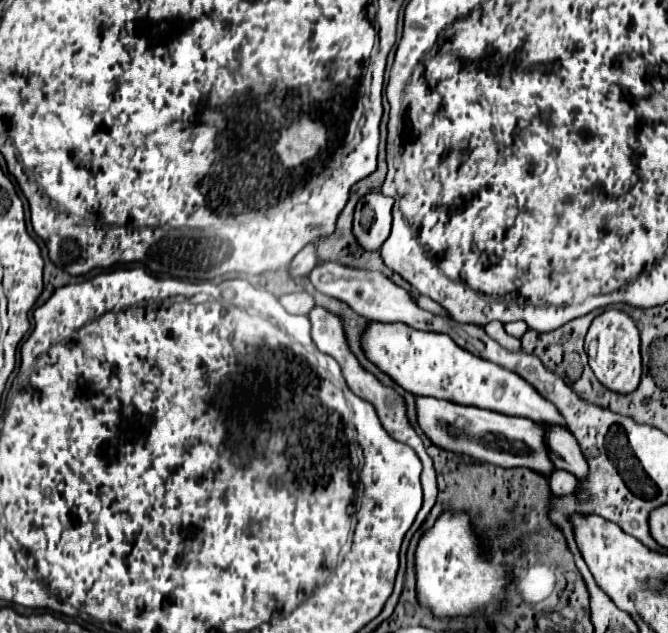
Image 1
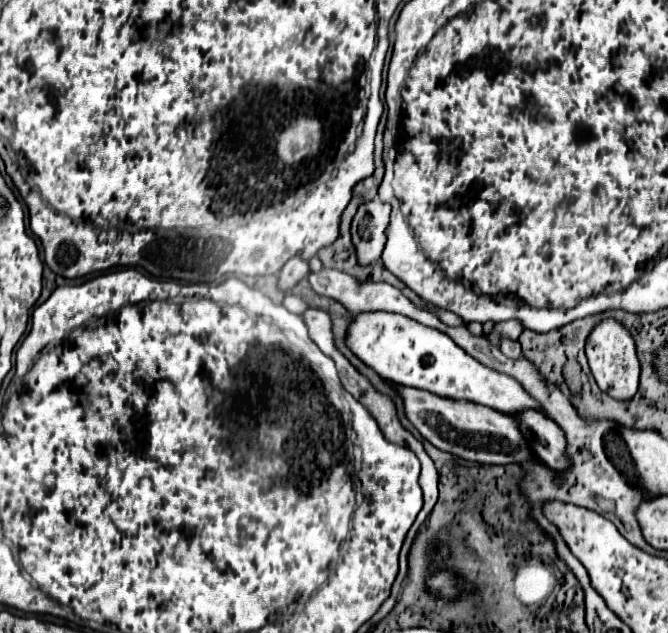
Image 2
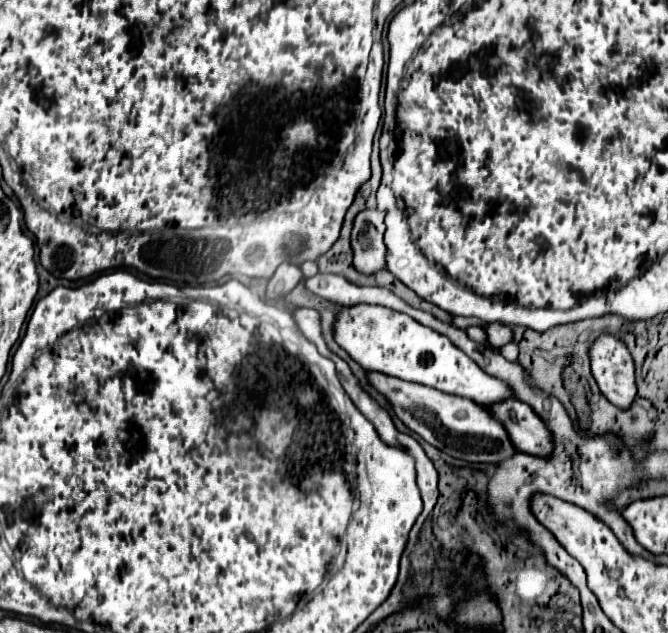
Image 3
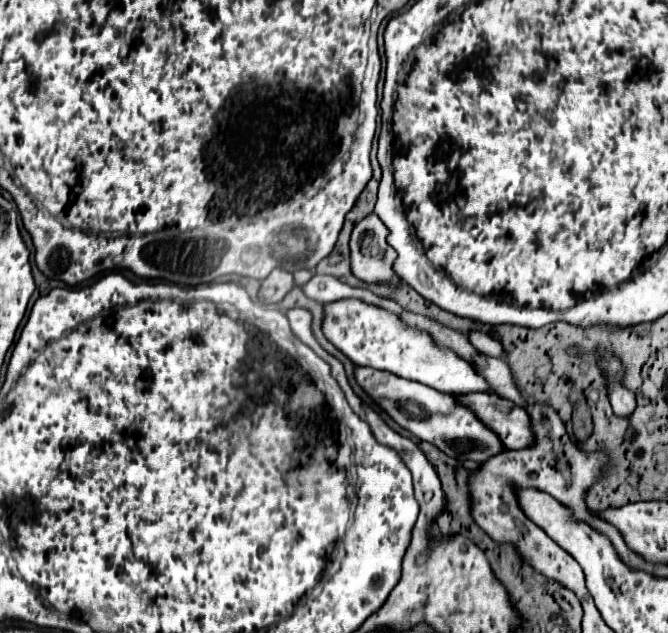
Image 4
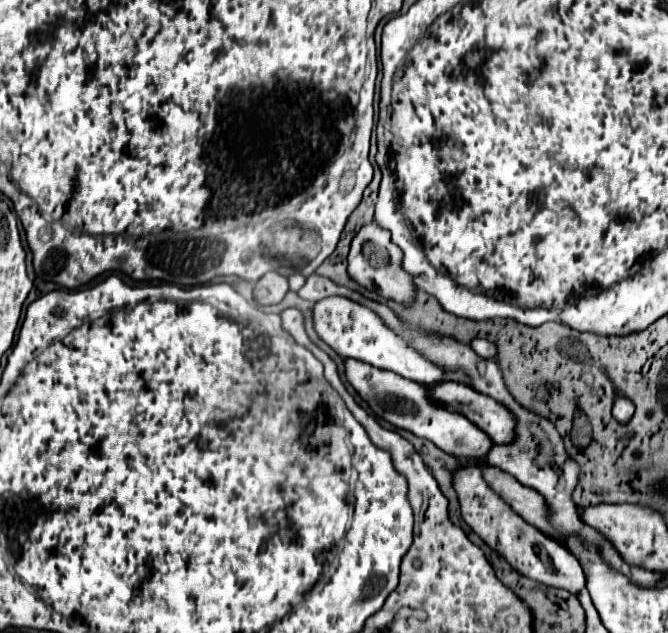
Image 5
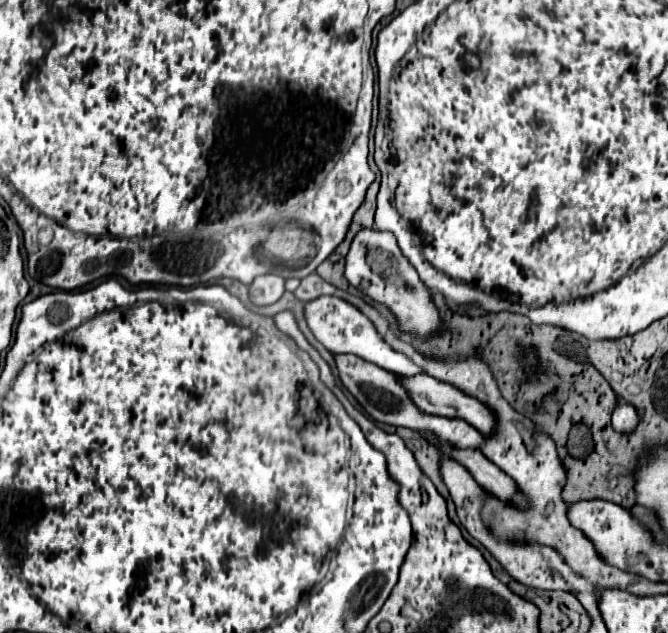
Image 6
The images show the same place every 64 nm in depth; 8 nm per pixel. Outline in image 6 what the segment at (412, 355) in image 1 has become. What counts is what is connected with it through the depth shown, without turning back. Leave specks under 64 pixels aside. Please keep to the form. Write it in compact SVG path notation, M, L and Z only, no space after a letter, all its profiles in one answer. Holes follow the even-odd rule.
M320 296L316 300L306 302L304 318L306 318L306 324L312 330L314 338L332 354L356 354L372 364L378 364L380 368L384 368L388 372L402 374L402 376L422 374L422 368L416 368L408 358L404 358L404 354L394 352L384 340L380 340L376 328L372 328L370 320L364 314L360 314L358 308L354 308L352 304L348 304L336 296Z

